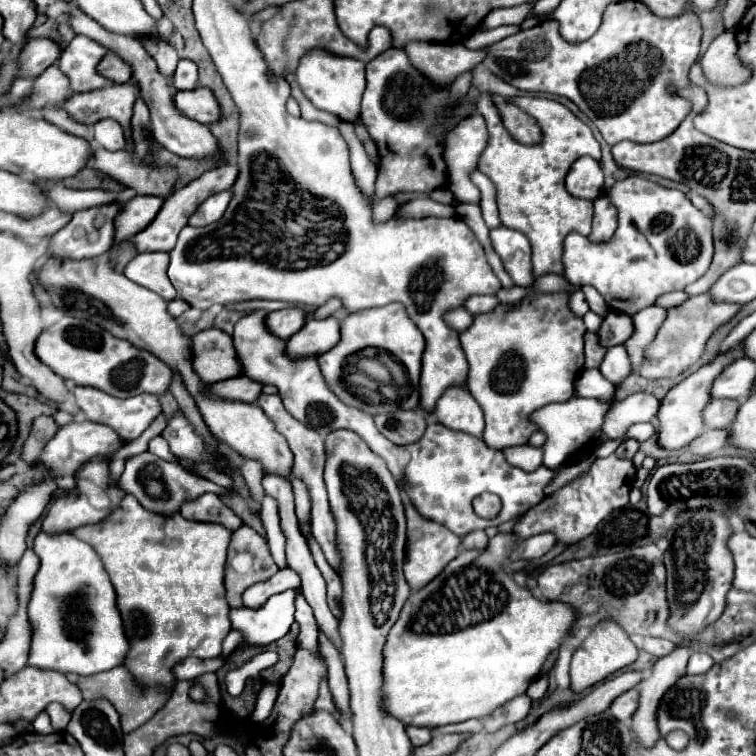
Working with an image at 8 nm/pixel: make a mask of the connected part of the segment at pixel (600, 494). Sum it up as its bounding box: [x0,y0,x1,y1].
[513,453,635,543]

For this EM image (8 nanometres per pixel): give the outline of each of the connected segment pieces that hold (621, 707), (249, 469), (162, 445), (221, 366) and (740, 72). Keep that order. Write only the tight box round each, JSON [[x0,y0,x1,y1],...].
[[611,689,639,721],[239,459,265,503],[149,435,179,463],[193,329,243,385],[699,31,749,85]]

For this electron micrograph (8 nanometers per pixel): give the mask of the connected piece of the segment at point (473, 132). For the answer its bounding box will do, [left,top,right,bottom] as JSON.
[445,115,487,203]

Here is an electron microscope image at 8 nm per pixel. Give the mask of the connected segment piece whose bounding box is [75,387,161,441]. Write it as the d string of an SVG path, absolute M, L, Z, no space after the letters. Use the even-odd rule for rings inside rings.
M75 387L75 401L87 419L111 427L115 433L119 433L123 439L129 441L137 439L151 425L151 421L161 413L159 397L149 393L141 393L129 399L113 399L111 395L105 395L103 391L97 391L93 387Z

